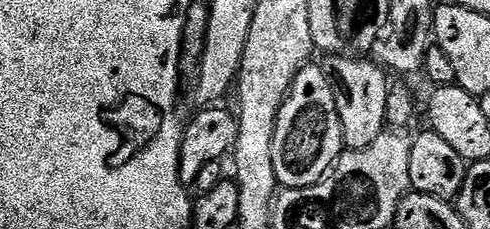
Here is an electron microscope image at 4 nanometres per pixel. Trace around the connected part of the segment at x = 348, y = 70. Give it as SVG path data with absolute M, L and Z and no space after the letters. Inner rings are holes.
M326 55L324 61L324 70L334 86L343 144L351 151L368 149L368 145L372 145L372 141L376 141L376 137L380 137L388 127L386 106L391 84L386 83L387 72L366 57Z

